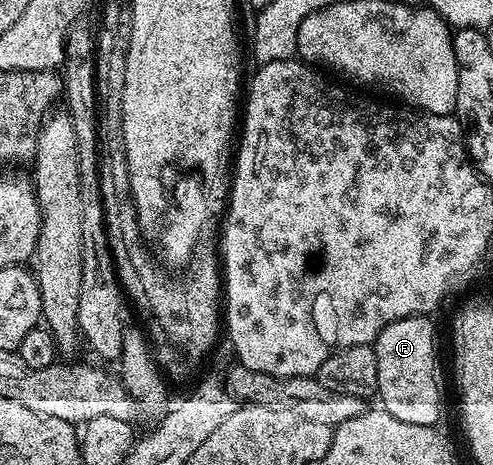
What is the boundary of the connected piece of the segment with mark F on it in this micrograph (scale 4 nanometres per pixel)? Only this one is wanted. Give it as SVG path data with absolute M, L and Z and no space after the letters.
M429 316L405 317L388 323L372 342L376 355L376 392L381 408L403 423L437 426L442 413L438 377L434 374L434 325Z

